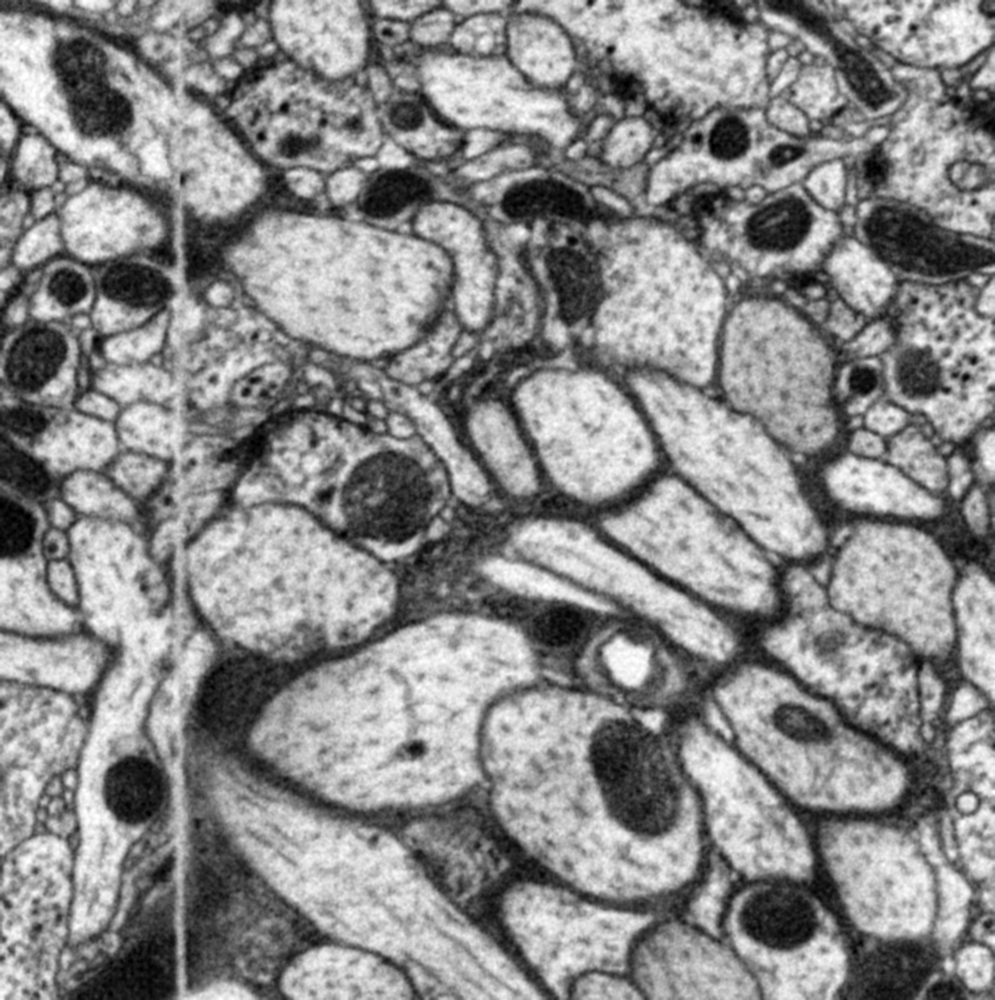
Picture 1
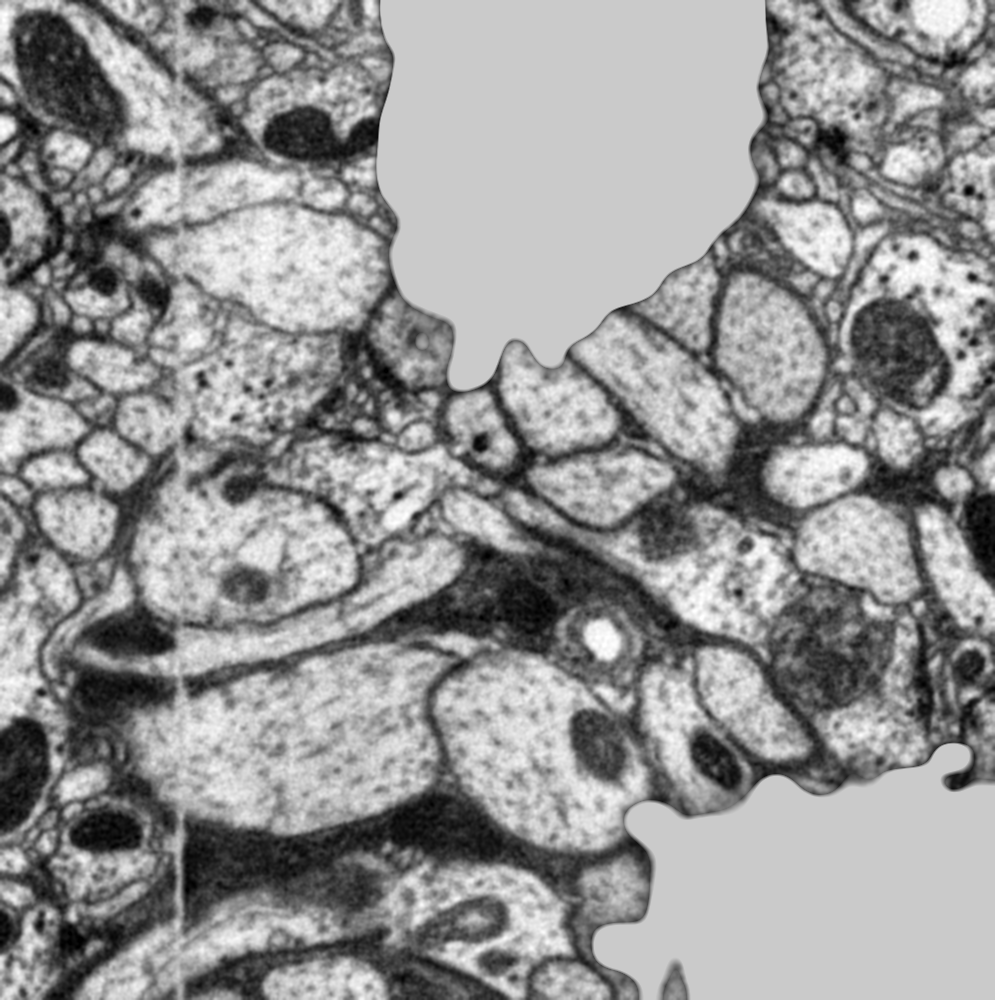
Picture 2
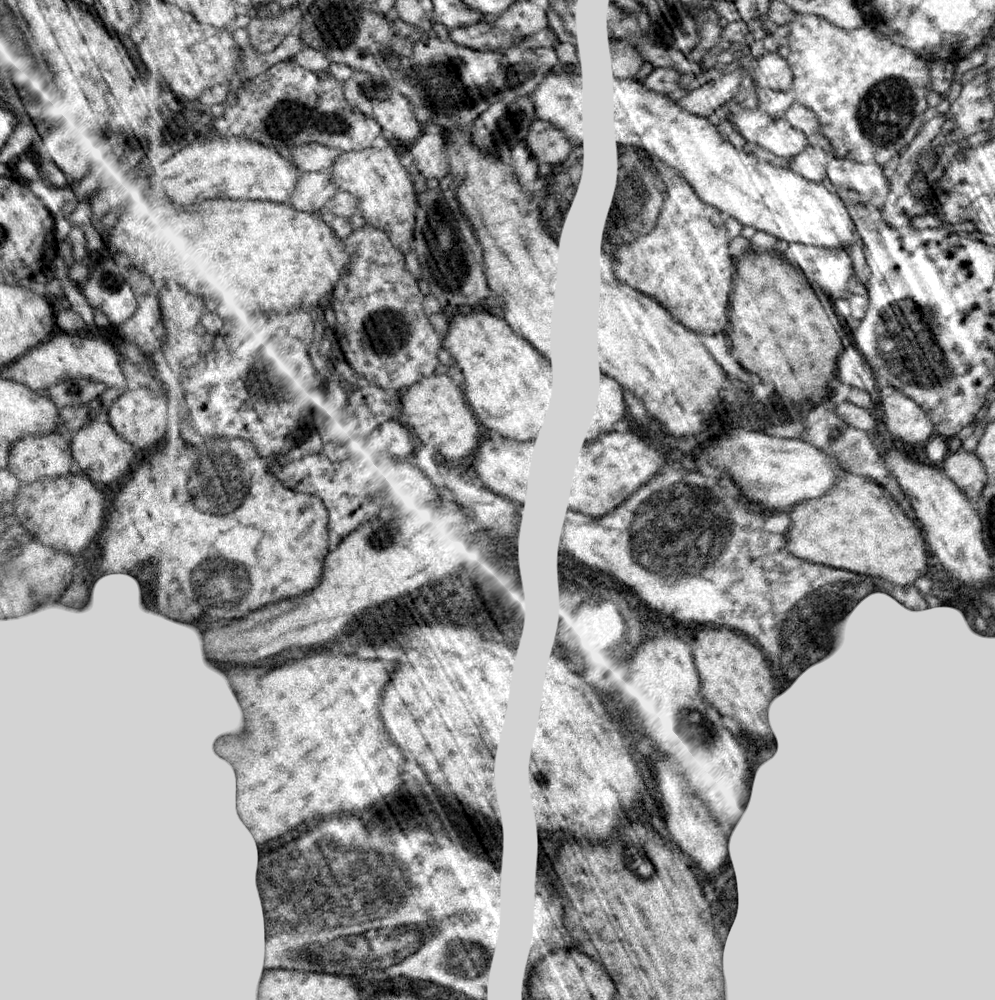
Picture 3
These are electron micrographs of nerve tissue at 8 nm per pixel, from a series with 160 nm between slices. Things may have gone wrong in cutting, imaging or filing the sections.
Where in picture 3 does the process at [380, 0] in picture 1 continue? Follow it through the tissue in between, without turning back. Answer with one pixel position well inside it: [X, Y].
[451, 13]

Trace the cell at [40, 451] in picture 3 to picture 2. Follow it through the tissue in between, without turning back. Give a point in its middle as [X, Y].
[54, 469]

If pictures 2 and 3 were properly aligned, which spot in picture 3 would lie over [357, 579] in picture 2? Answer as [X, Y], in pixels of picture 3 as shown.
[334, 581]

